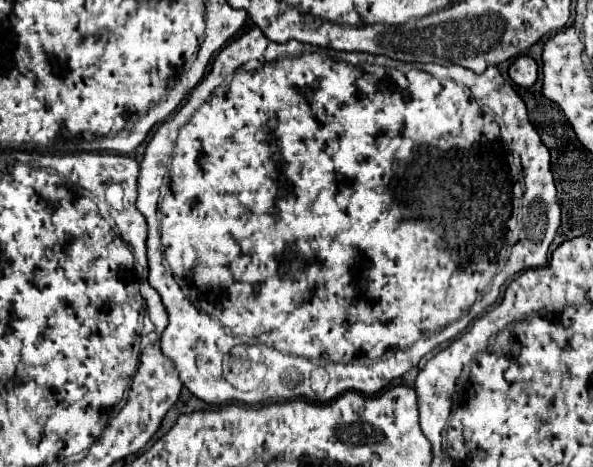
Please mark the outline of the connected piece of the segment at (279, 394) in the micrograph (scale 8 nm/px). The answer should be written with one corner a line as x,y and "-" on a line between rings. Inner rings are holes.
254,26
247,34
239,36
217,54
209,74
197,84
197,88
193,88
181,110
173,115
173,120
169,118
157,128
155,136
147,144
145,158
141,162
139,198
137,198
137,208
149,224
149,236
147,236
149,276
147,278
149,284
159,292
169,314
169,326
161,334
161,350
165,352
165,356
171,356
183,384
197,398
209,404
227,404
227,402
259,404
265,400
293,400
303,396
307,400
317,400
317,394
309,386
309,374
311,370
315,370
315,366
311,368
311,362
323,366
329,372
329,384
321,396
323,402
333,400
335,396
347,390
355,390
361,394
375,394
381,388
385,388
391,380
409,372
435,346
456,338
465,331
471,321
479,314
483,314
485,310
487,311
489,306
499,298
499,288
511,276
527,268
543,266
547,262
549,244
553,242
561,222
561,206
557,202
549,150
542,143
535,128
531,126
527,108
519,98
519,94
513,90
509,82
505,82
505,78
499,74
495,66
489,66
483,74
475,74
463,66
453,64
449,66
451,70
447,70
451,72
447,76
451,80
435,78
441,76
437,64
425,64
425,70
413,68
413,64
409,64
409,68
411,70
401,72
395,66
389,68
383,64
373,64
371,60
357,62
355,52
339,52
321,46
311,46
305,52
305,46
295,40
287,44
275,44
265,38
265,34
259,30
259,27
-
459,174
479,174
479,188
477,188
479,192
473,192
477,194
475,198
479,198
479,206
463,206
465,192
459,190

